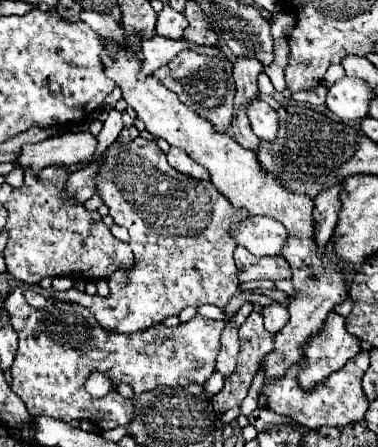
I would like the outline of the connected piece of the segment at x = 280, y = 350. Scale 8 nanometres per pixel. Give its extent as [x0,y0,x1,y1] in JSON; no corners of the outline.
[102,49,348,379]

